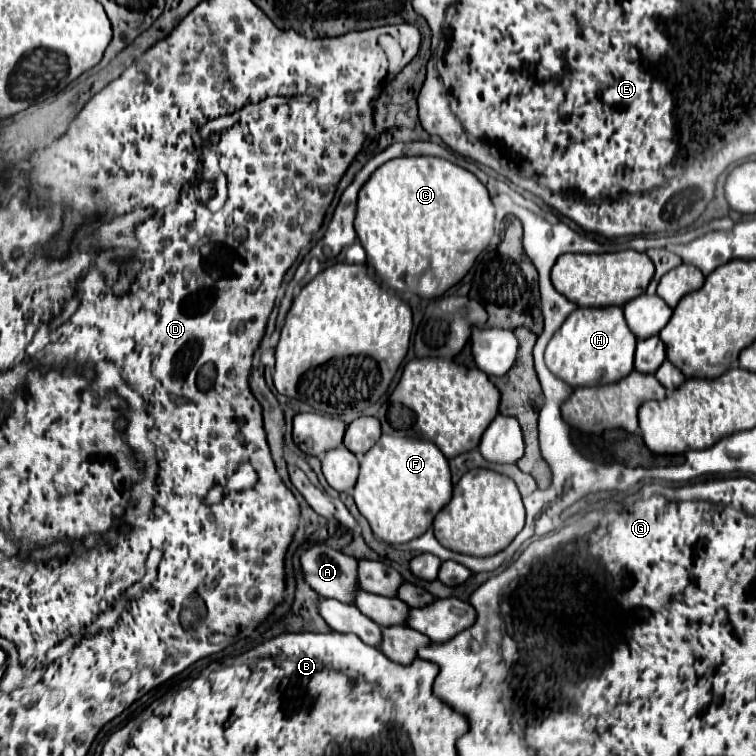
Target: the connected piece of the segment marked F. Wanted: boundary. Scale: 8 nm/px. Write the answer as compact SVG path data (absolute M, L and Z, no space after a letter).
M381 434L377 444L363 454L353 498L379 540L403 544L421 536L433 524L435 514L449 502L451 488L447 458L433 442Z

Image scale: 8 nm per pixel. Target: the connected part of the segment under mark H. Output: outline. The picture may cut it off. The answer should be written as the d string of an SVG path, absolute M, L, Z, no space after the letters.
M621 306L577 308L547 344L545 364L557 378L569 382L573 388L617 382L617 378L625 378L625 374L633 370L635 342L637 338L629 330Z

